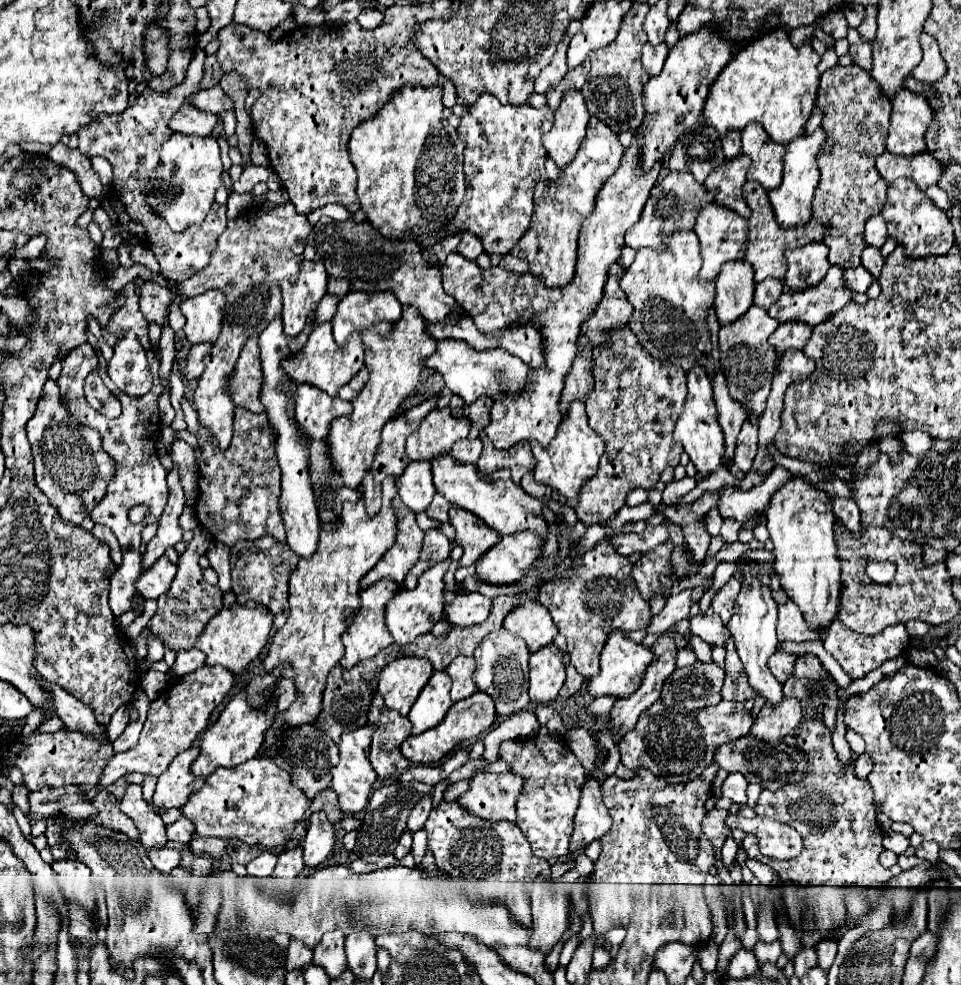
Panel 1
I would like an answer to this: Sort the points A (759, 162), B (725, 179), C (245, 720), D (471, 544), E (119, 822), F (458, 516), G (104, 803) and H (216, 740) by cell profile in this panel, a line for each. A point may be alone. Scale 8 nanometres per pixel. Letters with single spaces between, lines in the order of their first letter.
A
B
C H
D F
E G

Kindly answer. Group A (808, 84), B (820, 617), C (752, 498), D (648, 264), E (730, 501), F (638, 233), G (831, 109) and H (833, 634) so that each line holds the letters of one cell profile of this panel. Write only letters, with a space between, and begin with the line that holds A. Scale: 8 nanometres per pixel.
A
B
C E
D
F
G
H

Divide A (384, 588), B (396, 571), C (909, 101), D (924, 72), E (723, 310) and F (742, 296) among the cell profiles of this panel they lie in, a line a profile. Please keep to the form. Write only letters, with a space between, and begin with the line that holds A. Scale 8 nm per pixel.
A
B
C
D
E F

